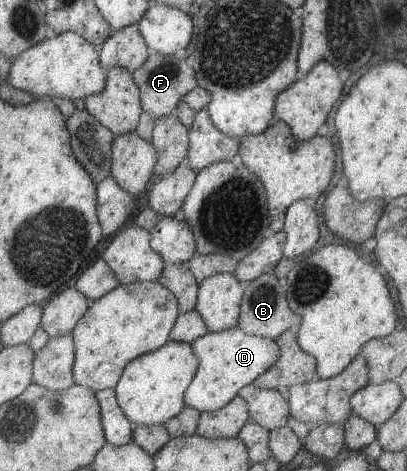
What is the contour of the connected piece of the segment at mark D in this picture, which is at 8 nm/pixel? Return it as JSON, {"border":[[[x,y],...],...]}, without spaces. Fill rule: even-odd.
{"border":[[[239,327],[204,334],[190,342],[193,354],[198,360],[195,374],[183,393],[184,404],[198,411],[216,411],[225,406],[245,385],[265,372],[279,356],[279,349],[273,339],[248,335]]]}

